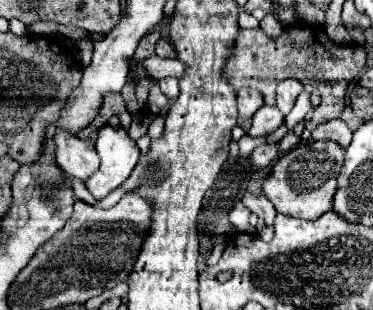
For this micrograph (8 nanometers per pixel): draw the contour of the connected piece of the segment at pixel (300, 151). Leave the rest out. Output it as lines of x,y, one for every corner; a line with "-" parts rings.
314,140
300,144
278,158
278,162
272,166
272,174
262,184
262,192
278,212
294,218
316,220
324,212
332,210
332,200
338,190
336,178
344,164
344,156
346,150
332,140

